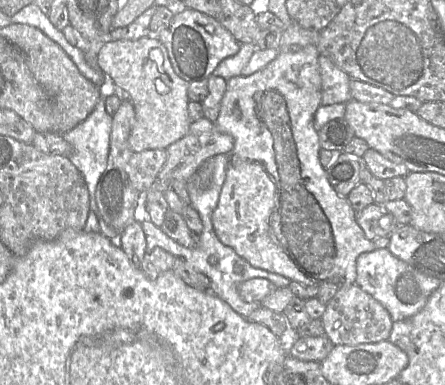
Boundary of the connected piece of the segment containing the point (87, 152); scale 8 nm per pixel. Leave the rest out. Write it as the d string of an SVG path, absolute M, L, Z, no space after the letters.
M105 76L104 82L99 86L99 89L101 92L101 97L99 98L92 113L81 123L76 125L71 130L66 131L62 135L64 139L73 147L73 150L68 158L81 172L85 179L90 197L90 211L92 211L97 217L100 226L100 233L110 239L112 242L118 242L121 234L104 221L96 203L96 187L107 166L113 122L113 117L106 111L105 99L109 94L116 92L116 87L113 85L112 80Z

